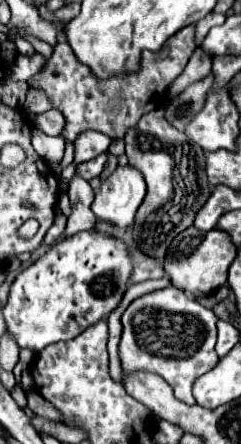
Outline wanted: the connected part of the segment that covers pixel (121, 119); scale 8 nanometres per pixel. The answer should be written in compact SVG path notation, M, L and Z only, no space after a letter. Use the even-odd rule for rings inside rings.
M192 25L176 33L176 37L172 37L172 41L168 41L168 45L160 49L160 53L144 53L140 61L140 73L134 73L132 77L114 77L112 81L96 81L96 77L92 77L92 70L75 58L68 43L59 40L46 67L40 73L32 75L28 83L36 83L38 87L42 87L52 99L54 107L64 115L64 141L74 141L82 131L88 129L106 133L112 139L122 139L128 127L136 125L136 121L144 113L156 109L162 103L168 85L184 71L194 49L196 27Z

